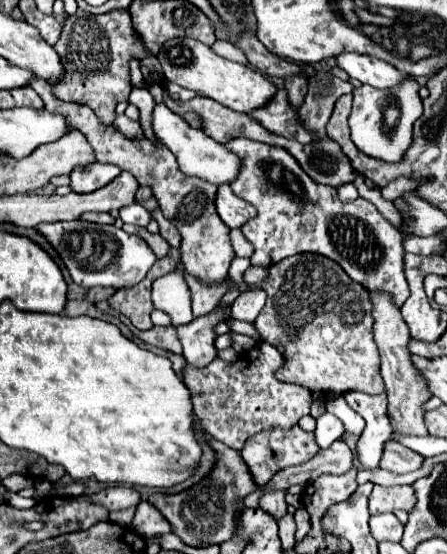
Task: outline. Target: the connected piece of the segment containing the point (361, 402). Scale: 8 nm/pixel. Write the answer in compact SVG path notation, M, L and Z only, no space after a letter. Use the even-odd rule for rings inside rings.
M351 391L351 393L345 393L343 397L349 403L349 407L355 413L359 413L367 423L359 437L357 451L359 451L361 465L369 471L375 471L379 467L383 445L393 433L391 419L387 413L387 395L385 393L365 395L365 393Z

